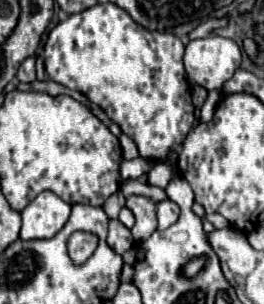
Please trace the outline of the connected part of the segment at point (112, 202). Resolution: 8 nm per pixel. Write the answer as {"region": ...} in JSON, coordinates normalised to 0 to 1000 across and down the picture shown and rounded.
{"region":[[[462,628],[417,641],[417,648],[402,655],[402,668],[394,668],[394,681],[402,681],[402,707],[409,707],[417,720],[439,720],[447,701],[455,701],[455,688],[470,681],[470,668],[477,668],[477,648],[462,641]]]}

